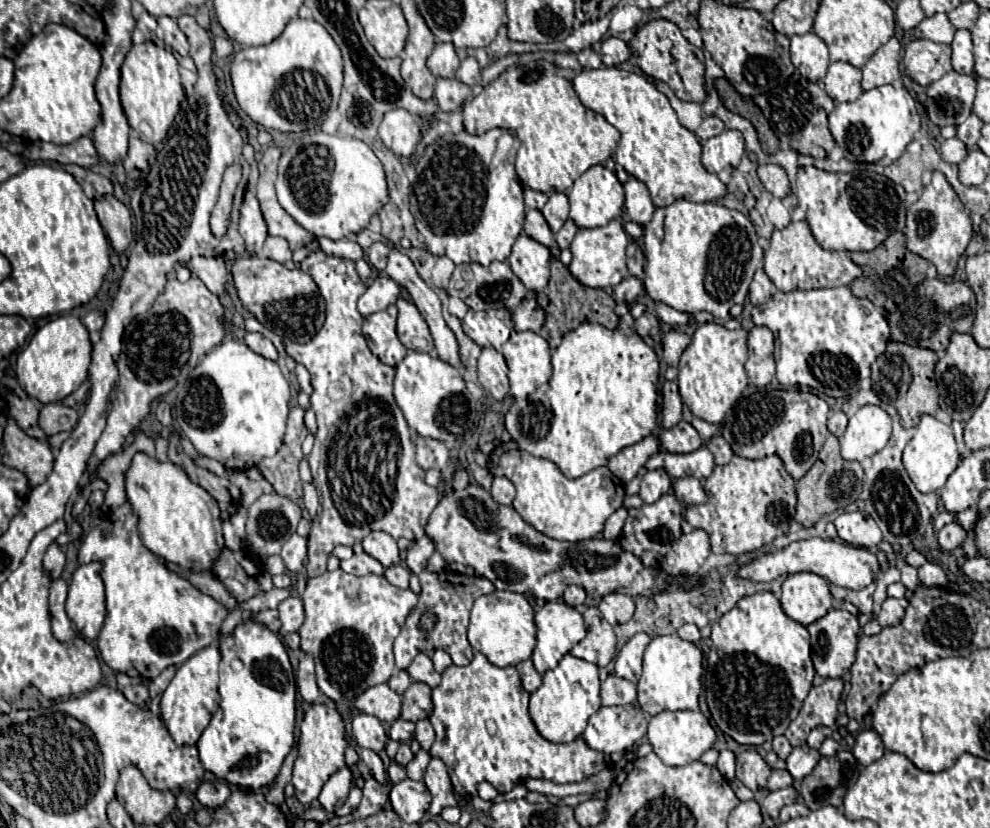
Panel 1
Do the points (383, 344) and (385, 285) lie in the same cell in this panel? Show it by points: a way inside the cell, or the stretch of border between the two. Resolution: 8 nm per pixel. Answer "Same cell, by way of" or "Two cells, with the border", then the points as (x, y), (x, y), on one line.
Two cells, with the border (364, 318), (368, 317), (369, 315), (372, 315), (373, 313), (378, 313), (379, 311), (385, 311), (387, 307), (396, 304)

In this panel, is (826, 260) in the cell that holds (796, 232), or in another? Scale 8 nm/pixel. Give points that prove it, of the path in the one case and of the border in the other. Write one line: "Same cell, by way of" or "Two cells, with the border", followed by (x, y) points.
Same cell, by way of (801, 242), (818, 264)

